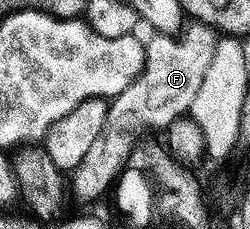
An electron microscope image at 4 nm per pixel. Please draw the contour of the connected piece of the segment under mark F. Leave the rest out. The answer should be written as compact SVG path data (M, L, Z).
M194 23L191 26L181 34L182 39L159 33L151 41L149 39L143 74L124 93L111 100L104 130L100 131L99 138L84 157L84 162L73 170L70 179L73 200L74 197L82 203L98 200L117 184L121 173L129 165L136 147L136 137L150 129L169 130L175 122L191 112L220 40L213 26L203 23Z

